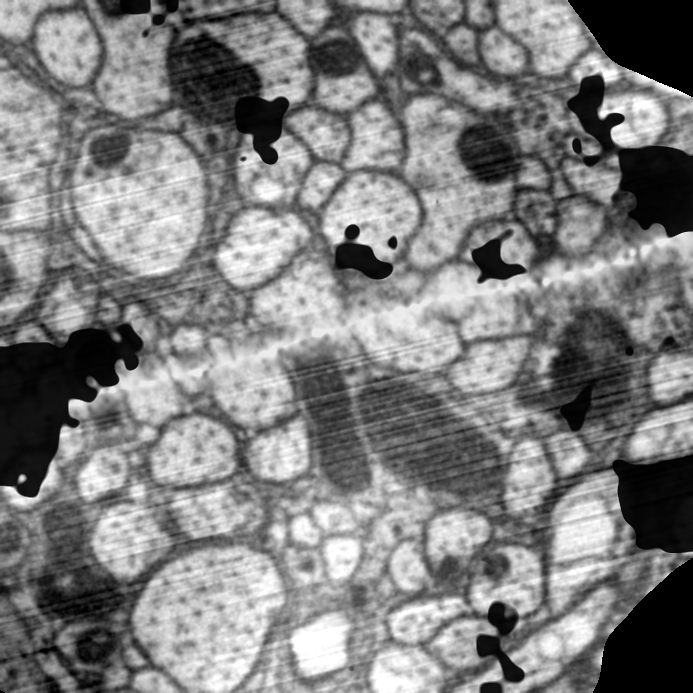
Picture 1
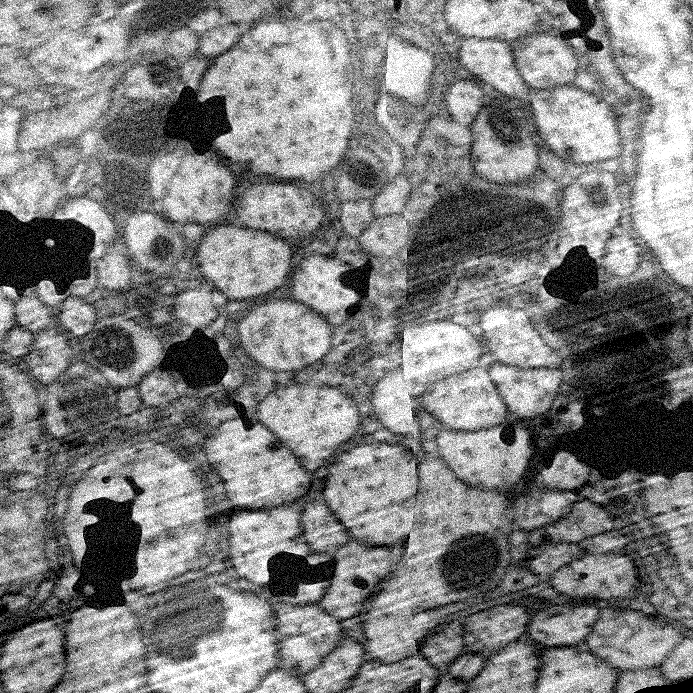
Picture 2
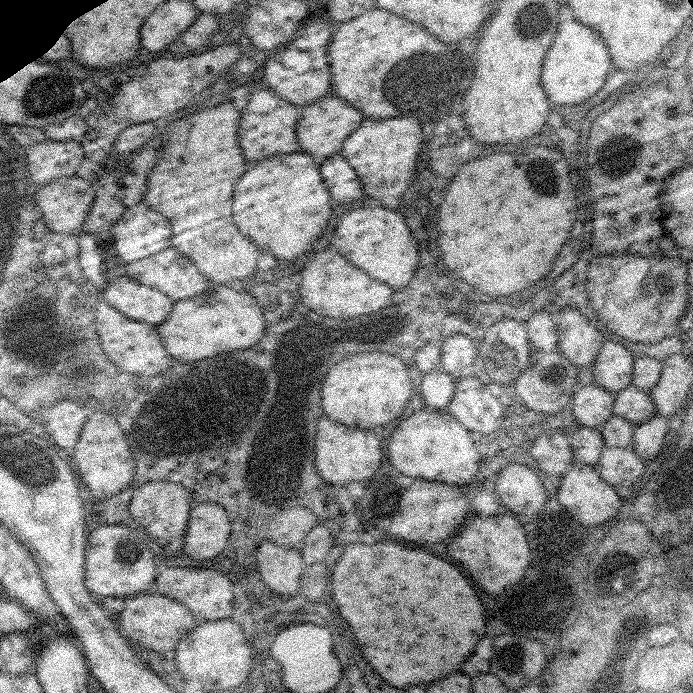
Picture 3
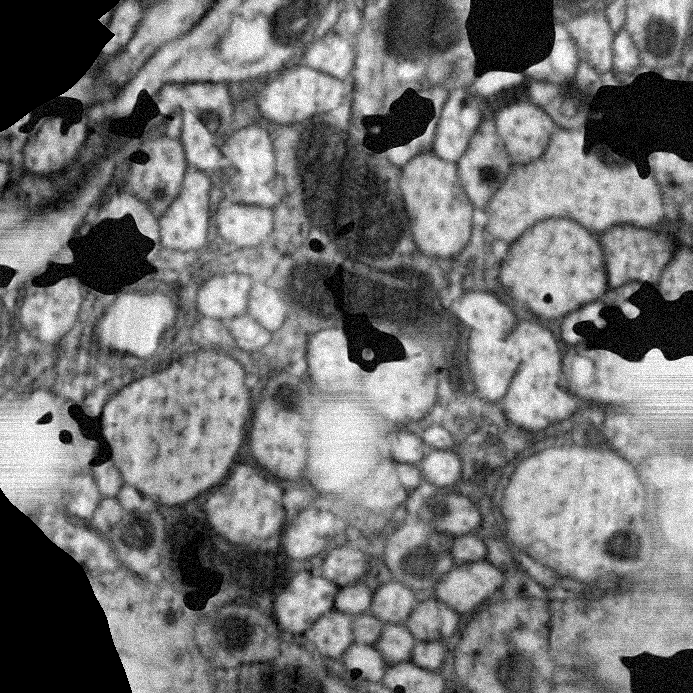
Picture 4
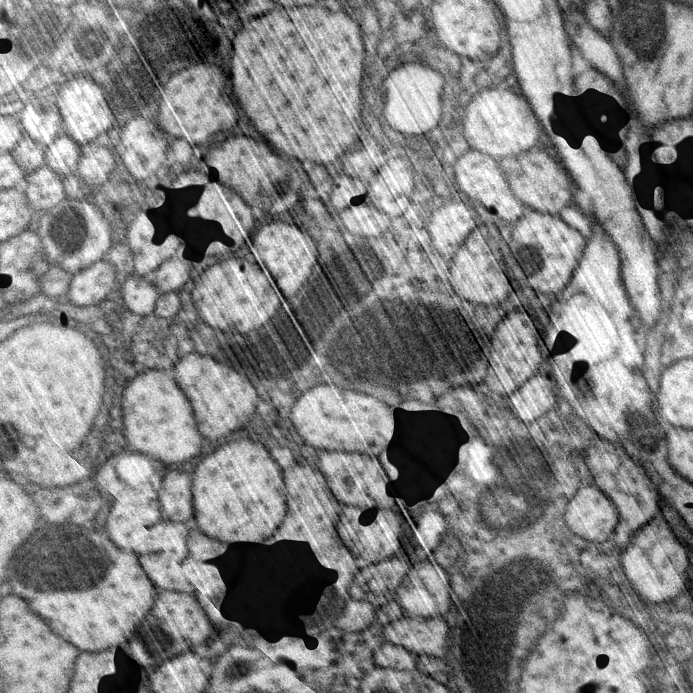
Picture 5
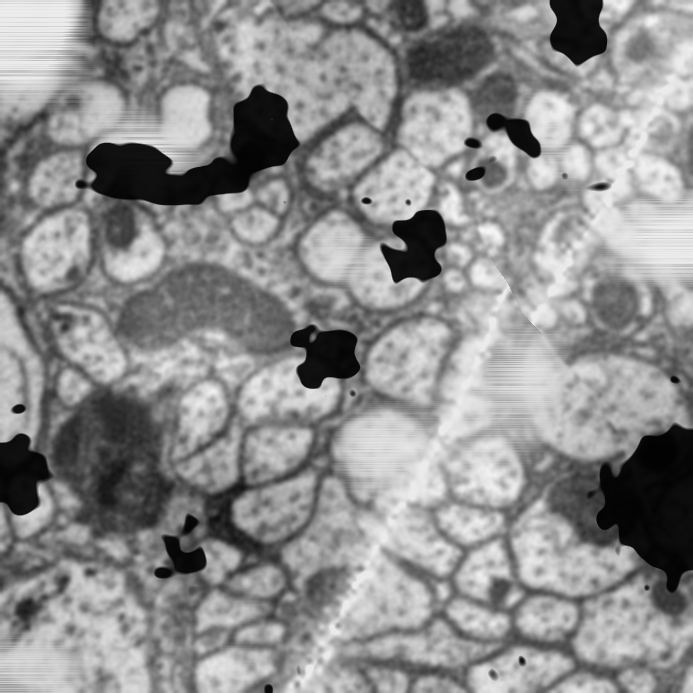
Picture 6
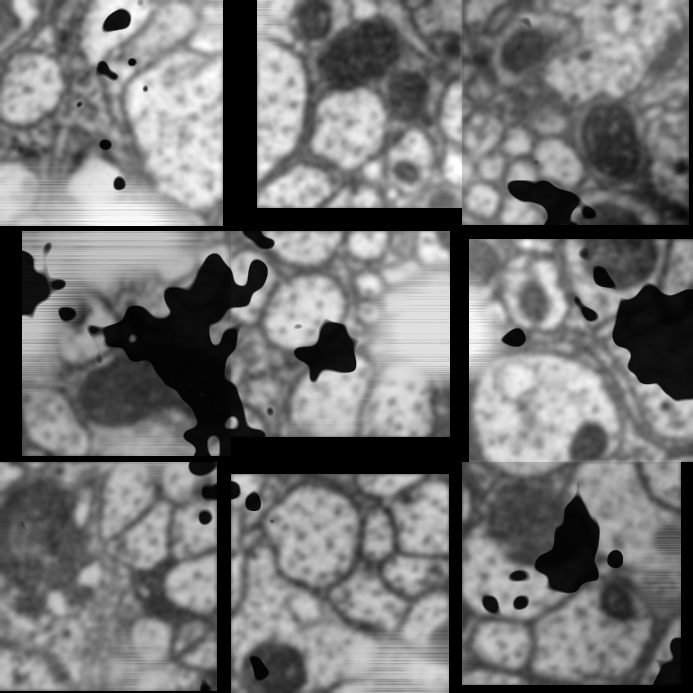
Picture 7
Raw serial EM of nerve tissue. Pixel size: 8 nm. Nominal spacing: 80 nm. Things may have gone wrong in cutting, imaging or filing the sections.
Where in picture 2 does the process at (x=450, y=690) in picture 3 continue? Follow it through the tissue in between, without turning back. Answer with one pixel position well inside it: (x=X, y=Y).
(x=214, y=43)

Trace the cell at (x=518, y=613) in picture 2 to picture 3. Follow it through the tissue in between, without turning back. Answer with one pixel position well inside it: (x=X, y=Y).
(x=160, y=26)

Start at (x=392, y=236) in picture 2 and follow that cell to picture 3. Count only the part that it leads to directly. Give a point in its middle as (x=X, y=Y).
(x=287, y=527)

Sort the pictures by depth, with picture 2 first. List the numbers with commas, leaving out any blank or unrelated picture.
2, 6, 7, 1, 5, 4, 3

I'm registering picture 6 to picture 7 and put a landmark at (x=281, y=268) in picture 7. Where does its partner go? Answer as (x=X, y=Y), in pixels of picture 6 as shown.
(x=366, y=227)

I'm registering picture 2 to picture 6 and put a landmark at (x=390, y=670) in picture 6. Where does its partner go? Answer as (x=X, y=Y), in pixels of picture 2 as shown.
(x=440, y=636)

